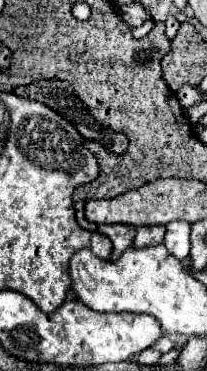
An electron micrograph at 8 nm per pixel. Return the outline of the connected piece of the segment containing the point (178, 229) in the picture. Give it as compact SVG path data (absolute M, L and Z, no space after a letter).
M173 222L167 224L167 234L165 234L165 248L169 254L173 254L177 260L185 260L189 256L189 224L187 222Z

